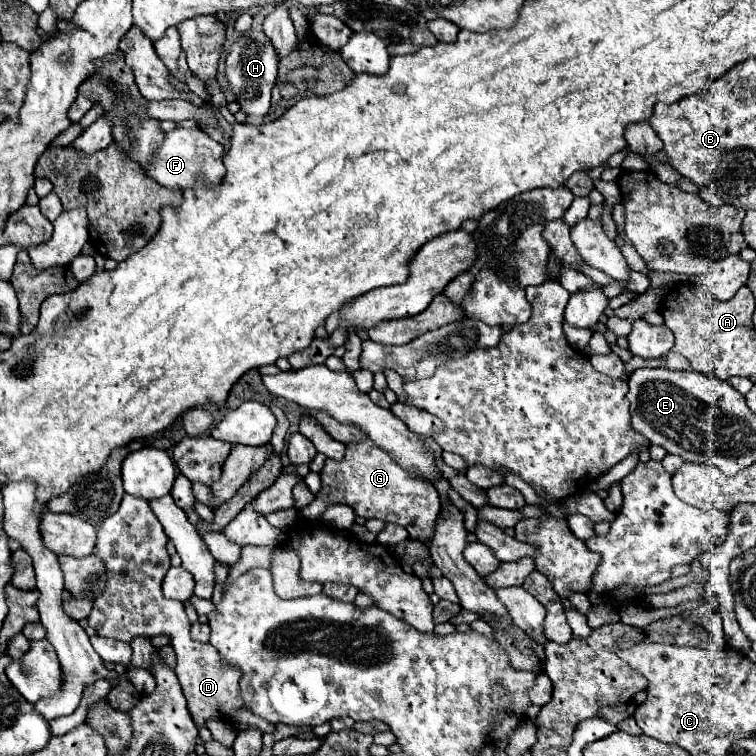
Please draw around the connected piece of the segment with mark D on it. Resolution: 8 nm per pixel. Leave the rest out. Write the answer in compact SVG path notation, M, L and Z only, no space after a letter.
M126 494L118 512L106 518L98 528L98 544L94 554L106 566L106 588L94 600L88 624L100 636L122 642L132 642L136 636L152 638L166 634L178 658L176 676L188 700L188 710L194 722L204 726L208 718L230 720L230 712L244 706L238 688L240 672L220 664L220 654L210 644L194 642L190 638L190 620L184 612L184 604L180 600L168 600L162 594L162 580L170 568L166 542L168 536L158 524L158 518L148 502Z

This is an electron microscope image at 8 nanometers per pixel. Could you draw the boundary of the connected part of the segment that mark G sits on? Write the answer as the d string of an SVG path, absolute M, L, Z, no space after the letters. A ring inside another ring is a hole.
M370 436L360 442L346 444L346 456L338 460L326 460L322 472L322 490L310 506L304 506L298 516L308 522L320 522L322 512L330 504L348 504L356 516L380 518L384 522L400 524L408 530L412 540L428 540L434 534L434 520L440 512L440 496L436 488L424 478L410 474L406 468L396 464L396 458L374 444Z

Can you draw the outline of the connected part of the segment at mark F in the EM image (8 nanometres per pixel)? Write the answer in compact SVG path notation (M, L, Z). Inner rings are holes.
M174 128L164 134L164 142L158 146L156 154L152 154L144 170L152 180L168 188L180 188L180 190L190 188L200 174L210 184L218 184L224 178L222 156L224 156L224 148L200 128Z

